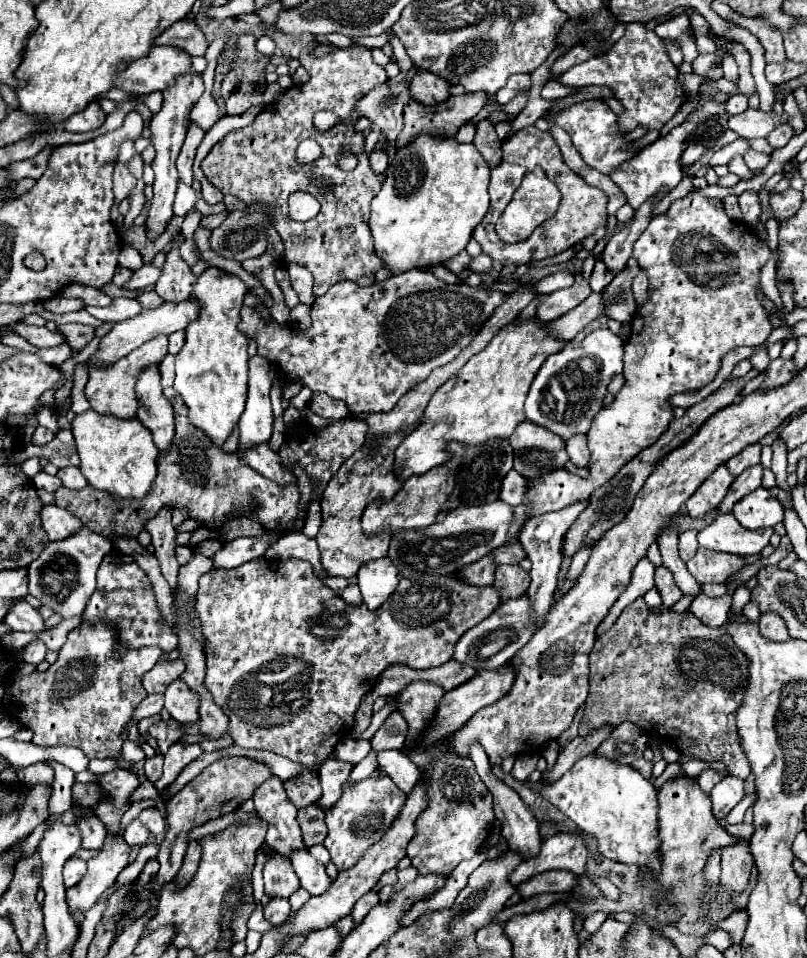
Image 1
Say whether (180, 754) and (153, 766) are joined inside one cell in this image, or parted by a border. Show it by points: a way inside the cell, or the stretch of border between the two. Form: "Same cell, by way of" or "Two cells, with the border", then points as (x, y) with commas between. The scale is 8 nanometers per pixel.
Two cells, with the border (154, 784), (162, 777), (164, 754)

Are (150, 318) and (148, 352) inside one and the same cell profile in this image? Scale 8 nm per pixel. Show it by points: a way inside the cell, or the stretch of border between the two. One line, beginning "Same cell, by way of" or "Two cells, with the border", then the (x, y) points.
Two cells, with the border (90, 361), (94, 364), (111, 364), (159, 335), (168, 336)

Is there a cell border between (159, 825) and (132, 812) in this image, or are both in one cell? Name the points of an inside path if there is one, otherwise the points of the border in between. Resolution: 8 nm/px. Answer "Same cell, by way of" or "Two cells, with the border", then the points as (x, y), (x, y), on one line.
Two cells, with the border (137, 819), (137, 817), (139, 817), (139, 815), (141, 814), (141, 811), (155, 809)

